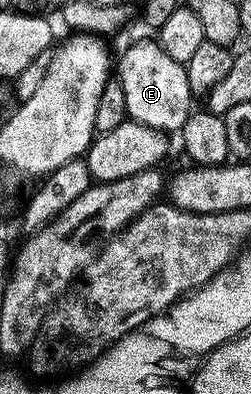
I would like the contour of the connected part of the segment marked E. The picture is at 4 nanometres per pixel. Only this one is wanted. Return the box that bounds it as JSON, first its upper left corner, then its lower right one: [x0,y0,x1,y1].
[117,41,193,132]

